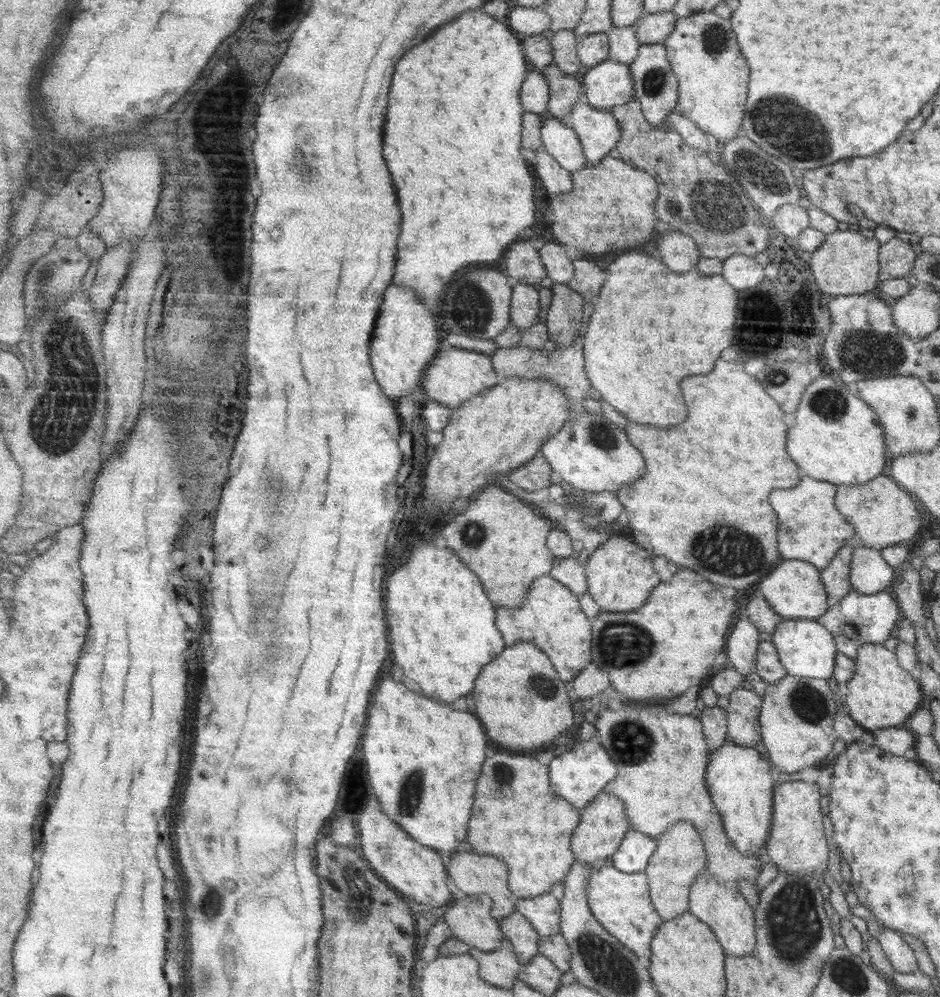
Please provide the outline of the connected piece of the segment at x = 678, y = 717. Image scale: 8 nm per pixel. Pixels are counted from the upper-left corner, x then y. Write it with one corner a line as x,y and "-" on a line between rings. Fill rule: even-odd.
625,702
621,708
603,709
599,712
596,727
602,736
600,742
606,744
606,748
610,750
610,756
618,760
617,765
622,774
622,776
618,775
618,778
611,782
606,790
625,800
633,828
659,838
678,822
683,820
692,822
704,841
705,852
709,859
707,870
718,881
733,884
735,887
738,887
740,880
749,880
752,884
756,884
756,877
765,859
752,854
744,856
725,832
724,821
713,803
709,788
706,788
704,784
711,754
700,722
689,714
672,714
662,707
651,706
647,703
630,705

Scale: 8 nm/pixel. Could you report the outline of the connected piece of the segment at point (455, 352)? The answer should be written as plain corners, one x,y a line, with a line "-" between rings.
443,342
439,353
426,372
422,388
423,396
437,400
447,407
457,409
468,400
480,396
485,390
497,386
501,379
491,355
456,348
448,342

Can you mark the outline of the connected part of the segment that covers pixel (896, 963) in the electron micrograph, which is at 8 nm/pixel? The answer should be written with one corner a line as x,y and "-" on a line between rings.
884,928
875,936
875,939
880,943
884,954
896,971
911,973
918,970
919,966
913,948
906,944
897,931

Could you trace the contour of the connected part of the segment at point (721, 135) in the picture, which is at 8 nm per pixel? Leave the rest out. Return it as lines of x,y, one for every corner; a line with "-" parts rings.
698,12
694,16
679,18
676,30
667,39
669,60
674,72
681,80
680,108
694,120
698,129
706,132
724,144
737,138
742,132
742,120
745,118
746,92
748,92
748,66
738,48
736,34
732,32
732,20
720,18
714,12

